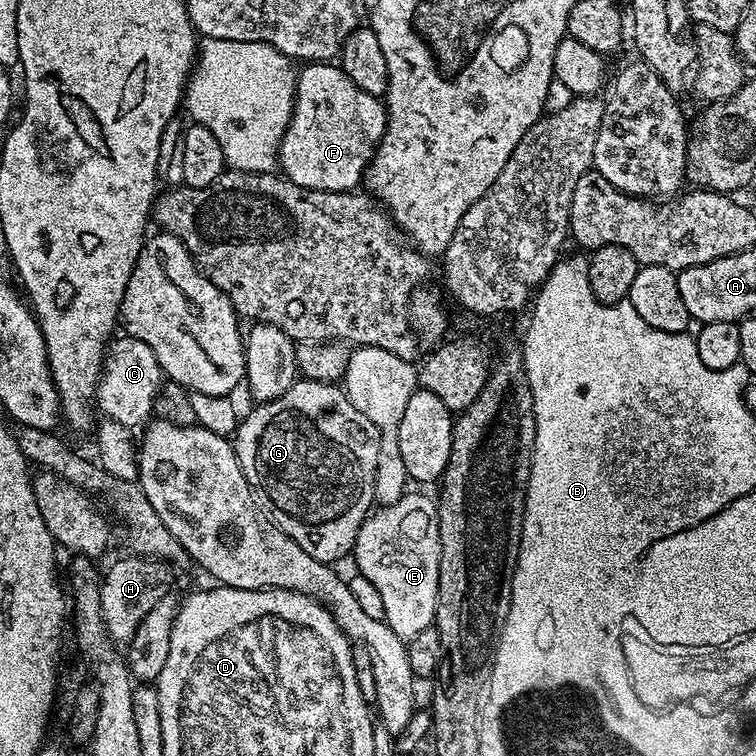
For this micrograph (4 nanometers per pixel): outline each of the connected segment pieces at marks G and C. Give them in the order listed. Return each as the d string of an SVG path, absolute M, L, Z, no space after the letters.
M307 378L297 379L286 390L284 396L268 403L257 403L248 417L237 423L234 433L234 447L236 457L246 474L246 482L256 493L257 500L266 509L272 523L276 524L287 536L294 538L310 558L318 558L324 564L335 565L344 555L351 553L356 546L356 535L360 529L360 523L370 515L370 509L374 504L374 474L378 466L378 454L380 453L380 430L377 429L365 414L359 413L348 400L343 387L336 382L317 382Z
M127 334L121 337L120 341L117 339L109 343L106 349L104 367L100 385L96 388L94 404L99 411L101 408L105 412L104 416L109 421L121 423L128 429L136 430L147 425L153 415L156 396L162 385L162 373L158 366L158 358L154 358L154 350L150 350L146 342L138 342L133 336Z

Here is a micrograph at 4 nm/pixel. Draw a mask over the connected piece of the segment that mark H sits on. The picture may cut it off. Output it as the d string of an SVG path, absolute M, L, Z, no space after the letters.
M125 555L125 560L116 560L103 573L100 582L102 598L102 622L108 631L108 638L116 646L127 646L134 638L134 630L142 623L142 618L162 598L173 591L172 572L163 560L148 560L145 556Z

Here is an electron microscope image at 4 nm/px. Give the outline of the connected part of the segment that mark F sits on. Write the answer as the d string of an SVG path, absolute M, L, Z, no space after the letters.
M332 62L305 63L296 77L292 120L280 143L279 171L303 188L351 192L363 181L387 121L381 97L358 90L343 68Z

